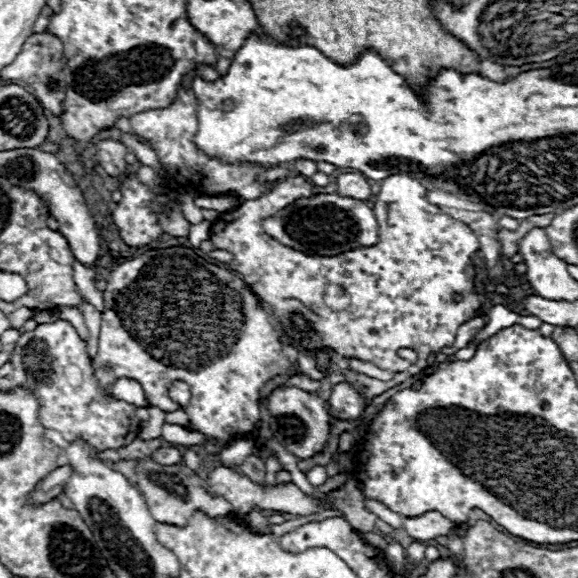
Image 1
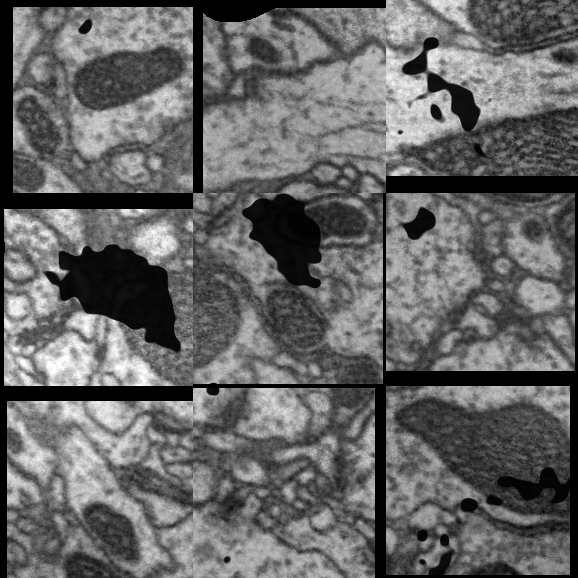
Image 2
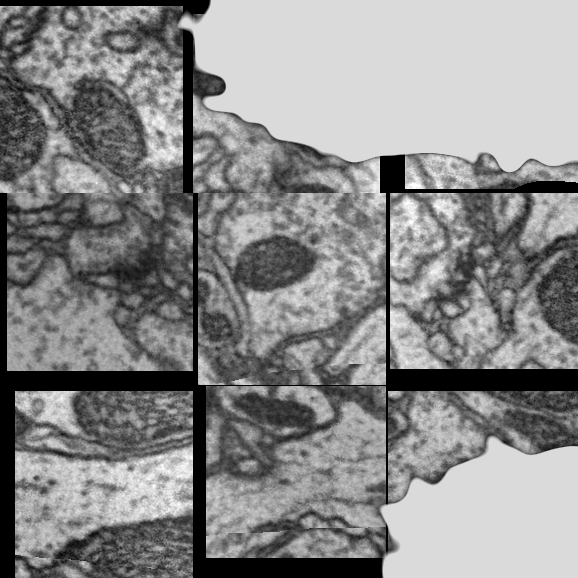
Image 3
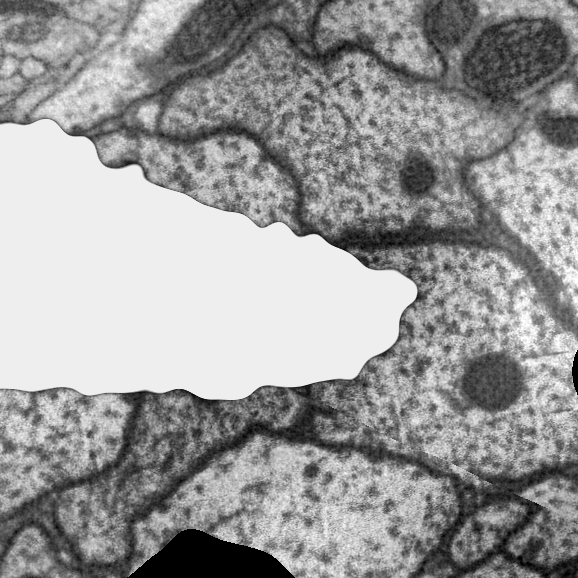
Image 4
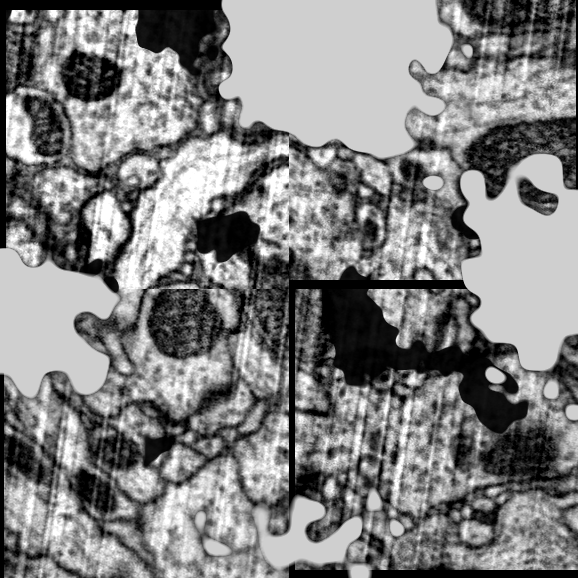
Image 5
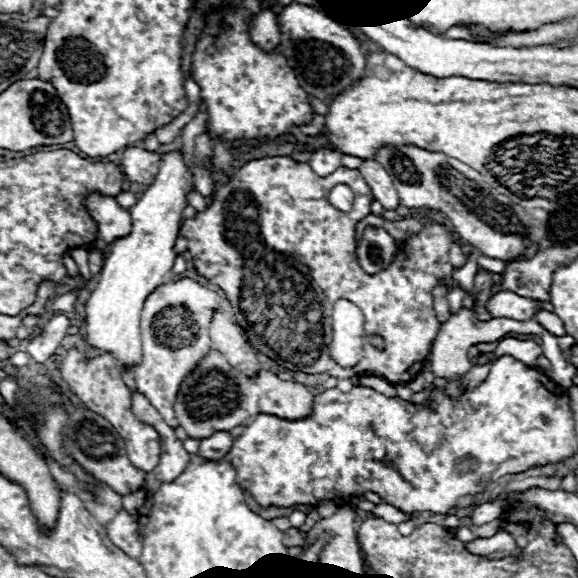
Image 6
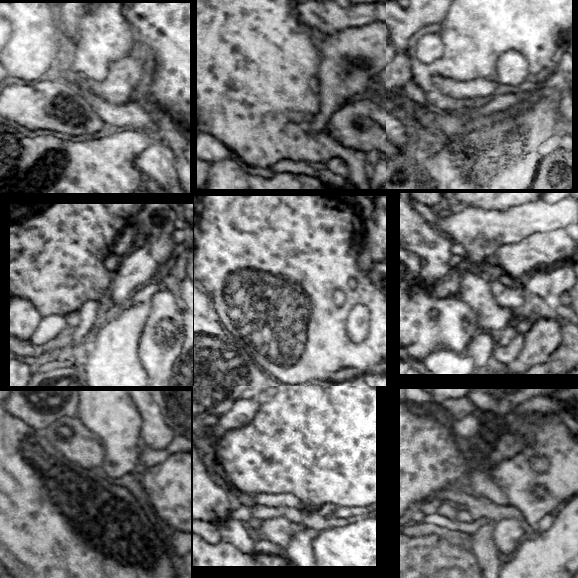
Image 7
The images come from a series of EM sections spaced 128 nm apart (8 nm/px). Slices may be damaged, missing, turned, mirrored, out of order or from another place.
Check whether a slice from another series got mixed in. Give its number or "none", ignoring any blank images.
4

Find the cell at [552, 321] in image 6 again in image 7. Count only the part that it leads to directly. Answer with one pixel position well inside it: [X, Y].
[545, 336]

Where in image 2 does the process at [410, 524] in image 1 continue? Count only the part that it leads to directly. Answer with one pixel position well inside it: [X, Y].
[425, 519]

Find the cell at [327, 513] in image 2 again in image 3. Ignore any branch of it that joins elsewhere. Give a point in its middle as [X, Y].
[172, 311]

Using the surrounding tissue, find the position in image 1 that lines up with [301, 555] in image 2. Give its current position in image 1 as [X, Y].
[312, 553]

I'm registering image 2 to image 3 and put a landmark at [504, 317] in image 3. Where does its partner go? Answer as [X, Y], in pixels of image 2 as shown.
[101, 351]

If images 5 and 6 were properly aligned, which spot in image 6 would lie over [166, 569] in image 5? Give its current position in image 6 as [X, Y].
[162, 570]

